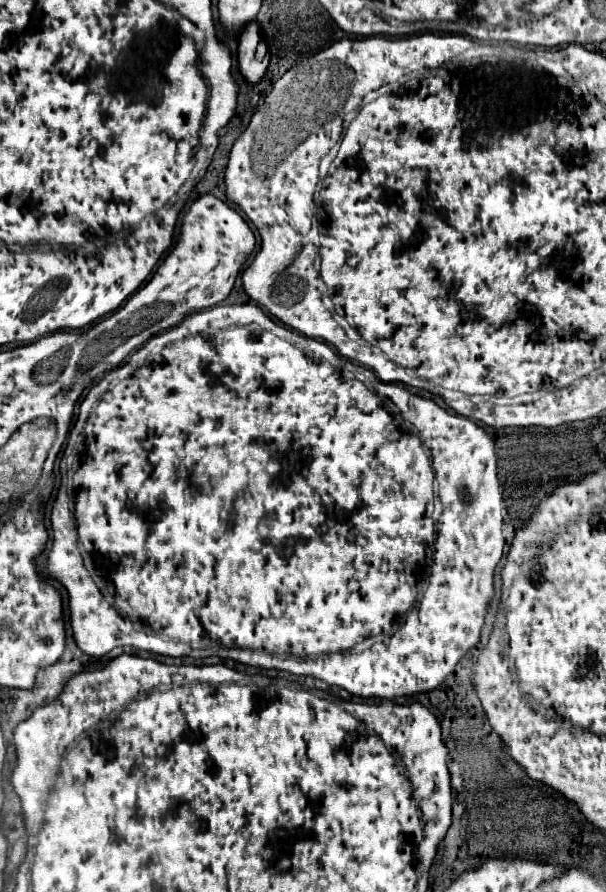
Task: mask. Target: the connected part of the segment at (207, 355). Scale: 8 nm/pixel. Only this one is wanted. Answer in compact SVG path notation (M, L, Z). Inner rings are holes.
M254 303L220 304L195 312L179 326L153 336L135 350L127 362L113 368L101 382L97 382L81 402L77 422L69 432L61 458L60 474L64 484L60 482L61 488L51 510L53 546L45 560L45 572L69 590L73 638L89 656L99 658L117 646L133 646L163 656L221 656L249 666L315 676L363 698L413 696L435 690L481 638L481 628L495 596L495 568L501 561L505 546L505 534L501 536L501 528L507 510L495 462L493 440L473 420L453 416L435 404L435 400L413 394L399 384L381 382L371 370L363 366L357 368L353 362L331 352L325 342L307 338L297 330L277 324ZM405 418L409 418L409 422L419 430L419 438L403 422ZM434 551L435 564L429 588L417 603ZM89 606L99 606L99 610L95 608L95 614L89 614ZM89 616L101 616L105 618L105 624L103 620L101 624L97 620L81 620ZM361 644L375 646L363 650Z

